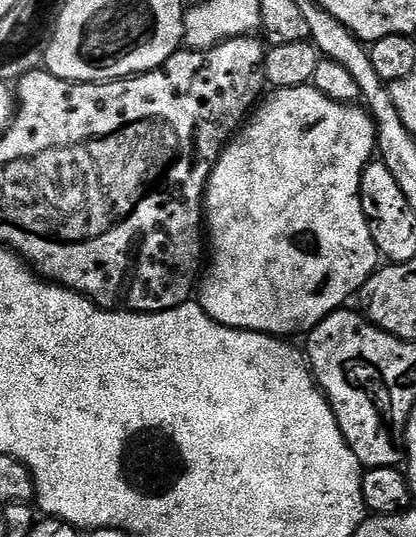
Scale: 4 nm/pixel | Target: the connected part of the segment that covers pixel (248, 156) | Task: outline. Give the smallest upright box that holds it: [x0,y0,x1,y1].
[196,84,380,335]

